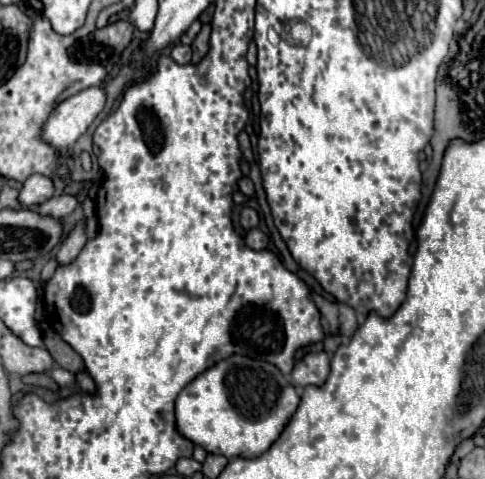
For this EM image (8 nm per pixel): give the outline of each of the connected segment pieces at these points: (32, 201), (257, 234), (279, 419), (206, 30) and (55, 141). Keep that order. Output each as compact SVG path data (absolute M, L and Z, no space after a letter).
M31 175L23 183L17 201L21 207L31 209L31 207L51 199L51 195L53 195L53 181L49 177L43 177L43 175Z
M251 229L251 231L247 233L247 237L245 237L245 243L247 243L251 249L255 249L255 251L263 251L263 249L267 249L269 239L267 239L267 235L265 235L263 231Z
M231 355L197 375L175 401L177 433L207 453L235 457L257 457L265 453L283 433L299 405L295 387L283 373L261 359Z
M205 23L205 25L201 27L201 31L197 33L195 41L191 43L191 49L193 49L193 59L191 59L191 63L193 63L193 65L197 65L197 63L205 57L207 49L209 49L209 33L211 33L211 27Z
M87 87L59 103L43 127L43 139L57 149L69 149L95 121L107 101L101 87Z

